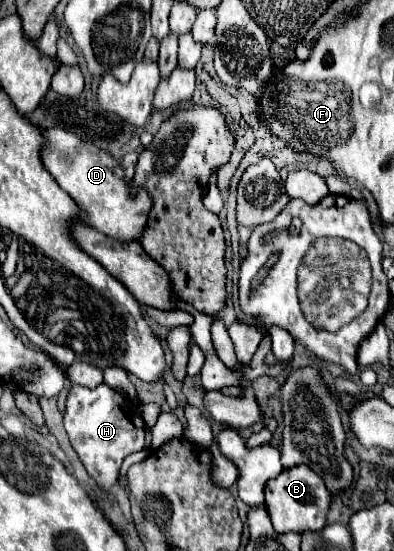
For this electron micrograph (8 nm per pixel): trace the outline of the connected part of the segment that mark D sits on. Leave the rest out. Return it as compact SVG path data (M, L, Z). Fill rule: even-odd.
M51 127L43 129L41 161L59 187L79 205L79 219L83 223L119 241L133 241L143 233L151 211L151 199L145 191L139 191L137 195L129 193L129 185L123 183L121 165L107 151L69 131Z

